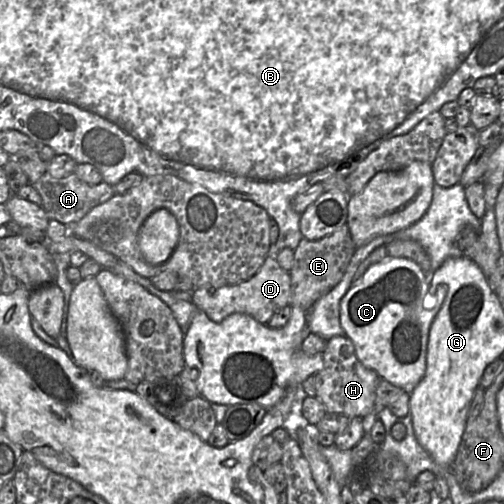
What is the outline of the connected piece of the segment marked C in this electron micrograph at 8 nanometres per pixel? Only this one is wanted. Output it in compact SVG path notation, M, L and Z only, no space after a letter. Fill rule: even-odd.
M391 258L371 265L361 279L354 282L340 303L340 323L345 336L352 341L359 361L381 379L408 393L425 374L429 331L440 305L428 294L429 290L430 282L419 264L406 258Z

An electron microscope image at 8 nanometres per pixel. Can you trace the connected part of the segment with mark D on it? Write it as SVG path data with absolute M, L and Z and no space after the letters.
M267 257L259 271L250 279L219 288L195 288L191 299L199 310L216 323L231 314L242 313L267 324L277 311L291 305L291 276L289 271L281 268L276 257Z

